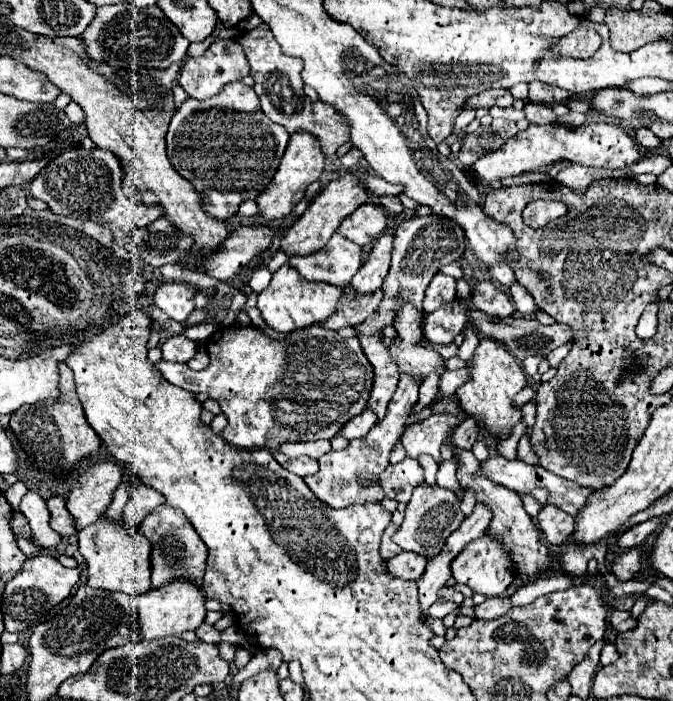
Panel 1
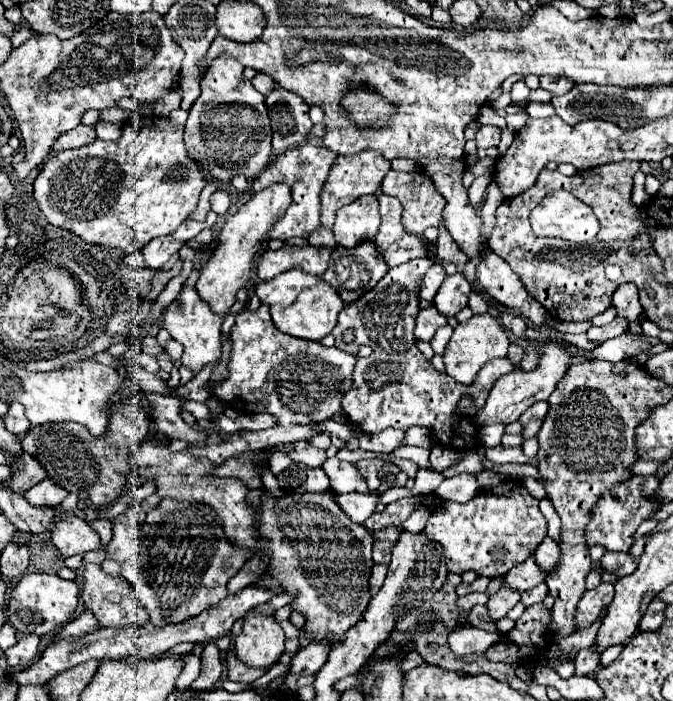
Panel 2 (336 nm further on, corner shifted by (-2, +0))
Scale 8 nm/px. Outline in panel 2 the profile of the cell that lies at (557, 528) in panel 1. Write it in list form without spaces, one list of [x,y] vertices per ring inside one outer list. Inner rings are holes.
[[[531,555],[531,557],[527,557],[527,561],[515,565],[515,569],[511,569],[511,573],[507,573],[507,577],[505,577],[505,581],[507,581],[513,589],[519,589],[519,591],[533,589],[533,587],[539,585],[543,579],[545,579],[545,573],[543,573],[543,569],[539,567],[535,555]]]

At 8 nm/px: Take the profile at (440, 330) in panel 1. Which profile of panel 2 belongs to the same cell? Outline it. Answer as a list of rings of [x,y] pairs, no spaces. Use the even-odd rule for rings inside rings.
[[[455,273],[443,281],[433,303],[445,317],[455,317],[459,311],[467,307],[469,295],[471,295],[469,281],[463,277],[463,273]]]

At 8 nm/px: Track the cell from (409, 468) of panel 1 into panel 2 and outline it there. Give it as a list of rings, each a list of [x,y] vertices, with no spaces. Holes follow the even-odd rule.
[[[379,491],[347,493],[347,495],[337,495],[337,503],[351,517],[351,521],[363,523],[367,517],[371,517],[371,513],[375,513],[379,497],[381,497]]]

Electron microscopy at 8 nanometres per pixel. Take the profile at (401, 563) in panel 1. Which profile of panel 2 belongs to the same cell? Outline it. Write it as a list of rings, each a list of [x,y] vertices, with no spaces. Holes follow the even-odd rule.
[[[375,565],[373,567],[373,571],[371,571],[371,595],[375,595],[379,589],[381,589],[381,585],[383,585],[383,581],[385,581],[385,575],[387,575],[387,565]]]

